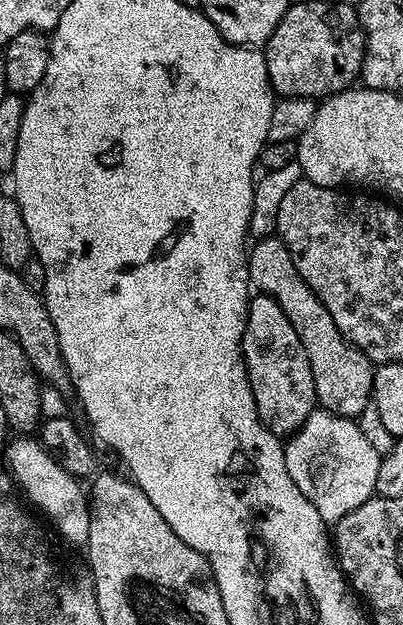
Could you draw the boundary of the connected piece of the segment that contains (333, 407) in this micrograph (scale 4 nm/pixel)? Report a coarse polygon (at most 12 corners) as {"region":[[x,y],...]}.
{"region":[[279,238],[260,239],[247,278],[293,321],[318,406],[355,419],[375,367],[339,332]]}

